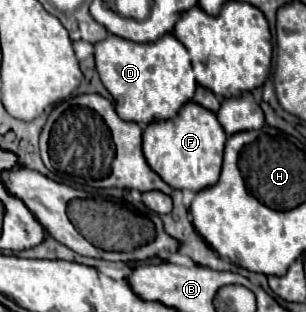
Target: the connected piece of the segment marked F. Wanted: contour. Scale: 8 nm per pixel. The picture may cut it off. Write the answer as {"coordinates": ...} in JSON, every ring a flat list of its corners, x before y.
{"coordinates":[[187,102,179,110,179,114,171,120,155,120,145,126,143,130,143,154,147,158,147,164,173,188,179,190,191,190,199,192,219,180,221,172,221,160,223,160,223,146,227,141,225,130,221,130,221,124,217,122,217,116,211,110,205,110,203,106,197,106,197,102]]}

